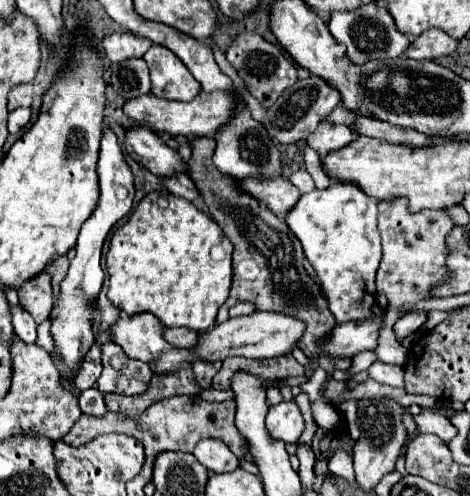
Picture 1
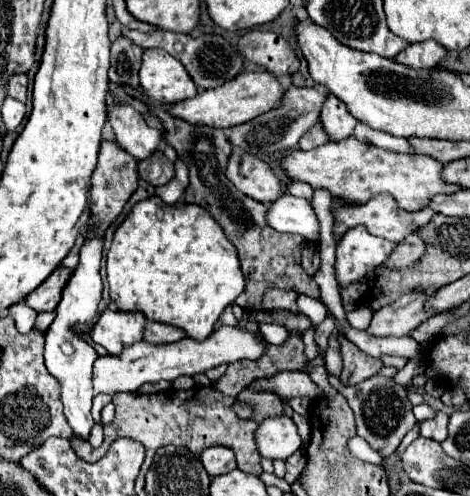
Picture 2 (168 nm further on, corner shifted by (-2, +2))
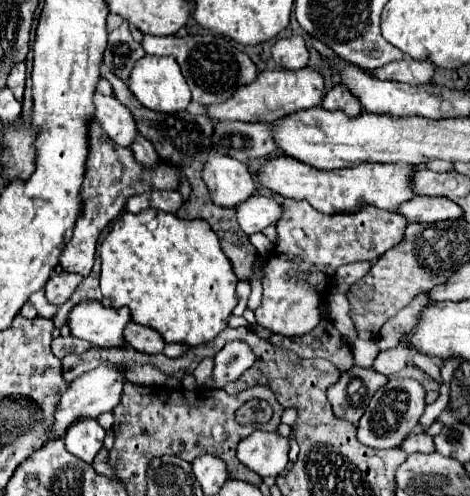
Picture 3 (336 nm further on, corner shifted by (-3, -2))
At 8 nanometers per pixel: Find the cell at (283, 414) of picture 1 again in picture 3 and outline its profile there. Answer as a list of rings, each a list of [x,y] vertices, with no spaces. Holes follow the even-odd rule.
[[[256,429],[248,439],[238,443],[236,457],[260,477],[278,477],[288,465],[290,441],[278,433]]]

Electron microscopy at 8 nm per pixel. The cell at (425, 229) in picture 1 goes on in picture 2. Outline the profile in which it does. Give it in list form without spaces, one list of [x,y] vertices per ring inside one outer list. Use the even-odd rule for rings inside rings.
[[[413,231],[403,243],[397,245],[393,255],[385,261],[385,265],[399,269],[399,267],[411,267],[423,257],[423,239],[419,239],[417,231]]]

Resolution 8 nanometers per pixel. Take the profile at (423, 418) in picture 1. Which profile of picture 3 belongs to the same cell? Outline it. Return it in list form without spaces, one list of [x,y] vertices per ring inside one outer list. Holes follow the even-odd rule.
[[[414,433],[408,435],[402,445],[400,445],[408,455],[410,453],[432,453],[434,451],[434,437],[430,437],[428,433]]]

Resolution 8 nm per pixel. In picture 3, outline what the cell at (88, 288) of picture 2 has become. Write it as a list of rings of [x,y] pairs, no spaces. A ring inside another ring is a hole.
[[[80,419],[80,423],[74,423],[72,427],[68,427],[64,441],[72,455],[80,457],[86,463],[92,463],[92,459],[102,447],[104,435],[106,433],[96,419]]]

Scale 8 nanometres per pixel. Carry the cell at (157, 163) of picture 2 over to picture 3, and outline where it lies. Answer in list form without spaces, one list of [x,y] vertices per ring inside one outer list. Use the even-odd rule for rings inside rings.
[[[142,135],[136,137],[136,141],[132,143],[130,149],[134,151],[134,157],[136,157],[136,161],[138,161],[142,167],[146,167],[146,169],[156,169],[156,167],[160,165],[160,159],[158,159],[152,143],[150,143],[148,139],[144,139]]]

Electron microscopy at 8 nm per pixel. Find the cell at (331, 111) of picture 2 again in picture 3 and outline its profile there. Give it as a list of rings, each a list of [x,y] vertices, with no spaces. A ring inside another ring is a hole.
[[[336,85],[324,95],[322,107],[328,111],[346,111],[346,115],[360,115],[362,111],[358,99],[342,85]]]

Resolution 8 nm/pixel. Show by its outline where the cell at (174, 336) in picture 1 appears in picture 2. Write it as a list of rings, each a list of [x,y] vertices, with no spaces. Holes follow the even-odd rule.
[[[147,321],[145,323],[145,331],[143,331],[143,341],[153,343],[153,345],[161,345],[161,343],[175,343],[179,339],[183,339],[183,331],[175,331],[175,327],[167,327],[163,323],[155,323],[155,321]]]

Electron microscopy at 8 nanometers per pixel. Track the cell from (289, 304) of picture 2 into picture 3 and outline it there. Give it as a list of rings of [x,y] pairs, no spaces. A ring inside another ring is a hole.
[[[282,199],[282,205],[286,207],[286,215],[276,227],[276,259],[270,259],[264,267],[264,295],[254,313],[258,323],[272,333],[298,337],[310,333],[320,323],[318,305],[336,269],[354,261],[374,261],[390,251],[404,237],[408,221],[404,215],[378,209],[376,205],[362,205],[354,213],[336,215],[324,215],[308,201]]]

